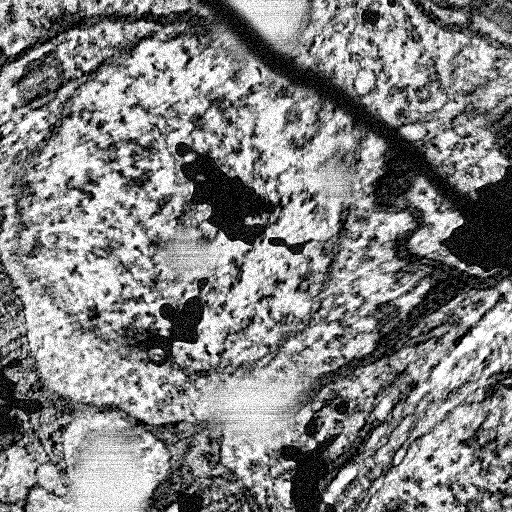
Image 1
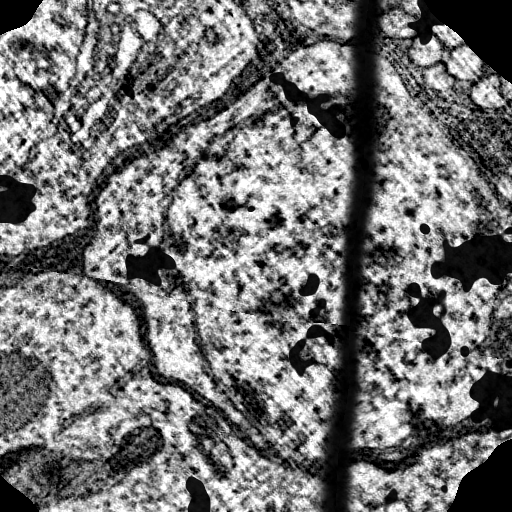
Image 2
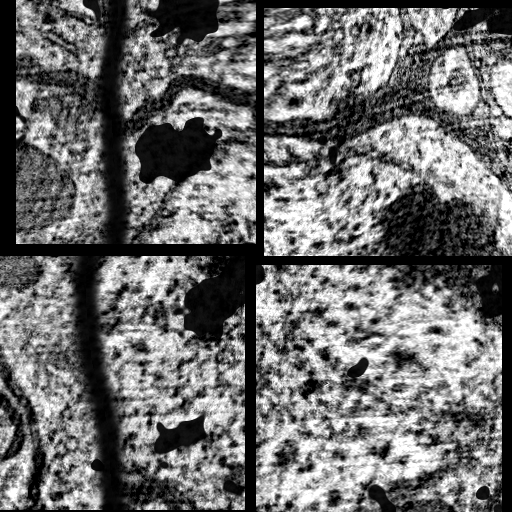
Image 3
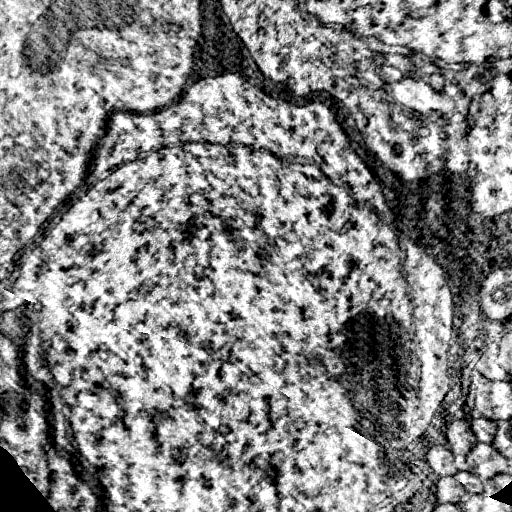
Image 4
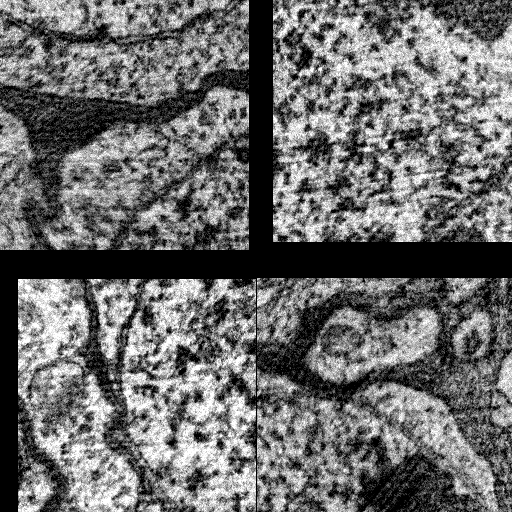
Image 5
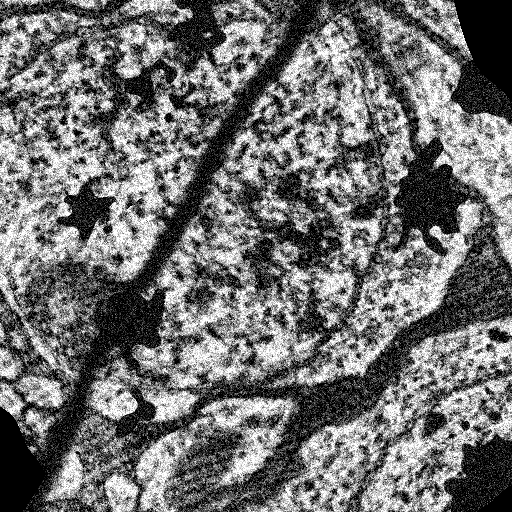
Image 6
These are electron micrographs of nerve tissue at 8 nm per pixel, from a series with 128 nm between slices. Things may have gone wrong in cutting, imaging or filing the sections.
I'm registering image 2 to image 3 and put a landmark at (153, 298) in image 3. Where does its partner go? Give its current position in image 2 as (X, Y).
(259, 348)

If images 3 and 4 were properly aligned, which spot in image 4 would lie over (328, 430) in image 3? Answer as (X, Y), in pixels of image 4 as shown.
(228, 453)

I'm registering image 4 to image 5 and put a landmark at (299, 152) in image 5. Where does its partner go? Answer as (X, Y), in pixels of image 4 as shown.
(173, 391)

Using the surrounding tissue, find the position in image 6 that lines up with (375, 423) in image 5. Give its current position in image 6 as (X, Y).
(172, 382)

